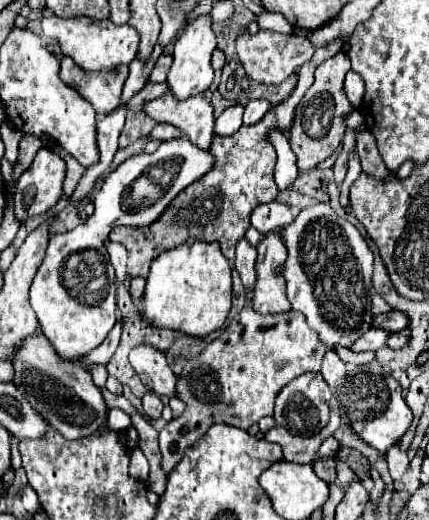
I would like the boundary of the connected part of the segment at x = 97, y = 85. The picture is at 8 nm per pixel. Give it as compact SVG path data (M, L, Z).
M63 57L59 65L59 77L65 81L65 85L77 89L83 99L93 103L93 109L99 115L105 115L119 103L127 69L123 69L119 77L103 77L103 73L95 73L95 77L91 77L91 73L83 73L83 69L79 69L71 57Z

